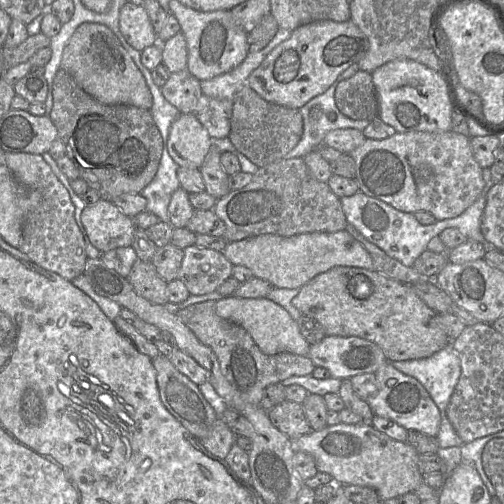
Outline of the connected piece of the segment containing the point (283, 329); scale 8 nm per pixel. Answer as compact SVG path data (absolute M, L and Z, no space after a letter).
M226 296L215 302L218 316L245 328L260 350L267 355L282 352L307 356L310 344L302 336L298 322L280 305L265 298L241 298Z

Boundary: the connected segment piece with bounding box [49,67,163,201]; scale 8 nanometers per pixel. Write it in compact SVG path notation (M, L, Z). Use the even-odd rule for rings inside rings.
M60 67L56 72L53 81L53 108L49 117L57 129L58 139L60 139L66 147L66 156L73 162L75 167L78 169L80 178L87 183L90 189L97 191L101 199L112 201L116 197L123 194L139 194L148 184L150 184L150 182L156 176L162 158L163 141L161 133L154 122L150 110L138 108L131 105L124 105L124 104L119 104L119 105L102 104L98 102L96 99L94 99L91 95L86 93L77 84L77 82L73 79L73 77L67 71L65 71L63 68Z

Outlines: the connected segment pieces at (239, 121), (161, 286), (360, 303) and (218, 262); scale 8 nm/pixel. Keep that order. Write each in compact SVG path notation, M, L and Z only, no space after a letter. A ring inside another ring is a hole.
M248 85L236 93L228 137L236 153L243 154L259 168L284 158L298 144L302 135L303 118L299 109L270 103Z
M137 260L126 277L134 290L153 304L168 302L167 285L151 262Z
M333 267L303 285L293 298L292 304L302 315L317 320L323 326L326 336L353 336L371 341L382 349L389 362L427 358L451 342L439 324L439 314L429 308L410 285L375 270Z
M192 245L184 249L177 279L185 284L191 295L208 294L216 291L225 280L232 277L233 266L223 252Z

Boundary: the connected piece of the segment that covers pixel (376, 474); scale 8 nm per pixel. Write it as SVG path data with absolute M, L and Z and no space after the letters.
M370 423L326 426L300 436L293 443L295 451L311 454L317 470L329 474L334 483L370 487L382 502L413 492L423 483L423 475L418 467L420 454L416 449L407 441L392 439Z

